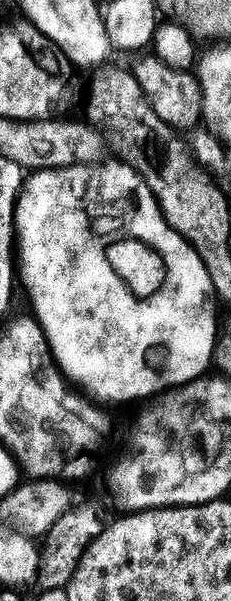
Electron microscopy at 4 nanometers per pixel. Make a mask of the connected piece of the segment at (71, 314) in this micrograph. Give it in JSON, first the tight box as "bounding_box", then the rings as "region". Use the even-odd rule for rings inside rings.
{"bounding_box":[16,161,215,405],"region":[[[99,161],[51,170],[35,170],[25,180],[16,208],[16,247],[26,247],[26,280],[21,282],[21,286],[24,287],[30,283],[30,288],[25,291],[25,294],[28,295],[34,291],[33,299],[38,299],[38,308],[33,311],[33,314],[35,315],[42,311],[41,319],[46,319],[46,325],[42,329],[50,342],[54,361],[71,384],[79,383],[83,387],[81,390],[91,400],[107,405],[134,403],[137,399],[151,398],[150,400],[153,400],[171,389],[185,387],[187,383],[203,378],[209,372],[206,370],[211,370],[215,352],[215,344],[212,340],[210,341],[209,333],[202,331],[202,318],[206,315],[206,302],[212,299],[212,296],[215,294],[212,277],[209,269],[206,267],[206,261],[203,259],[202,253],[166,219],[159,196],[156,193],[154,196],[153,189],[146,184],[145,177],[140,173],[142,171],[138,167],[130,167],[129,164],[123,161],[113,162]],[[124,243],[134,243],[134,245],[144,247],[148,253],[152,253],[162,263],[162,273],[164,273],[162,285],[164,285],[164,289],[152,301],[140,303],[140,301],[132,299],[132,293],[138,293],[136,287],[114,267],[114,263],[110,259],[112,249],[116,249],[116,247],[120,247]]]}

